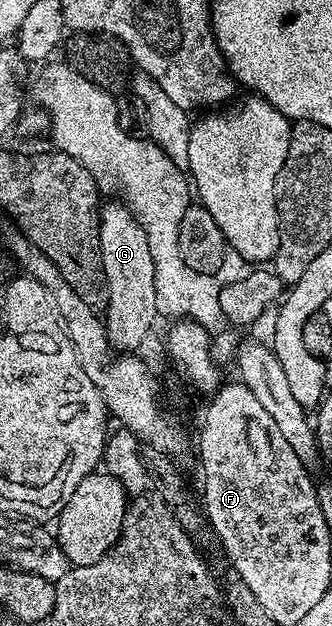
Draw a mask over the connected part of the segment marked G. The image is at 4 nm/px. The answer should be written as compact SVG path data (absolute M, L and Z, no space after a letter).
M105 203L100 209L100 257L108 287L108 306L102 319L109 345L117 353L128 354L147 338L152 323L158 320L154 258L150 258L150 244L132 211L123 203L115 203Z

